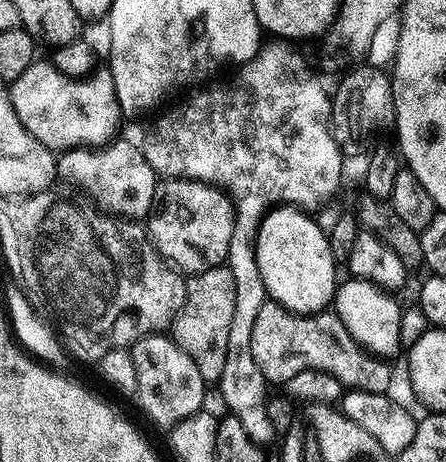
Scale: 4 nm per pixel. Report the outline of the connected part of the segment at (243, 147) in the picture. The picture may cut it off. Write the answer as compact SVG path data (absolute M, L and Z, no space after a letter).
M271 41L271 44L260 46L259 51L254 55L248 63L242 64L238 68L239 77L235 83L235 87L231 87L228 91L199 91L180 111L171 111L164 119L159 119L155 123L155 128L151 131L151 136L148 137L147 143L142 144L143 155L149 161L149 165L155 170L156 176L166 177L168 179L198 179L201 183L209 183L213 187L222 187L225 191L233 196L235 205L235 228L233 229L233 237L229 241L229 253L227 254L226 266L229 267L236 279L236 311L233 315L233 321L229 330L228 353L225 358L225 369L221 372L221 377L217 382L217 388L223 394L223 403L227 406L226 410L230 414L237 417L237 421L241 421L241 425L245 425L245 433L249 433L249 437L258 445L266 445L271 438L277 435L275 426L269 421L269 413L266 405L269 398L269 384L267 378L261 373L261 369L257 369L257 361L253 361L253 345L251 338L253 337L253 321L257 321L257 313L261 310L261 305L268 302L269 296L262 279L259 277L259 266L257 265L257 257L255 256L255 239L259 235L259 224L263 221L263 216L268 211L280 206L290 205L300 208L308 213L314 212L314 207L319 207L322 203L327 203L335 195L335 190L339 187L339 182L343 179L343 155L341 152L341 144L331 136L331 101L332 96L329 91L319 84L319 79L313 72L307 68L307 63L294 51L294 46L288 45L283 41Z

